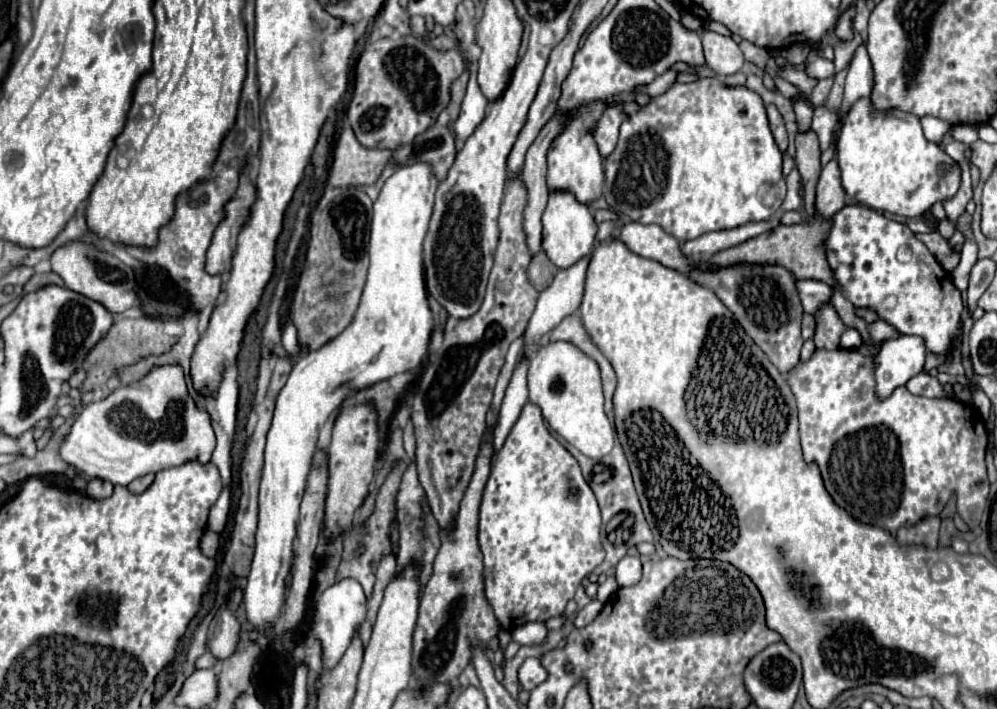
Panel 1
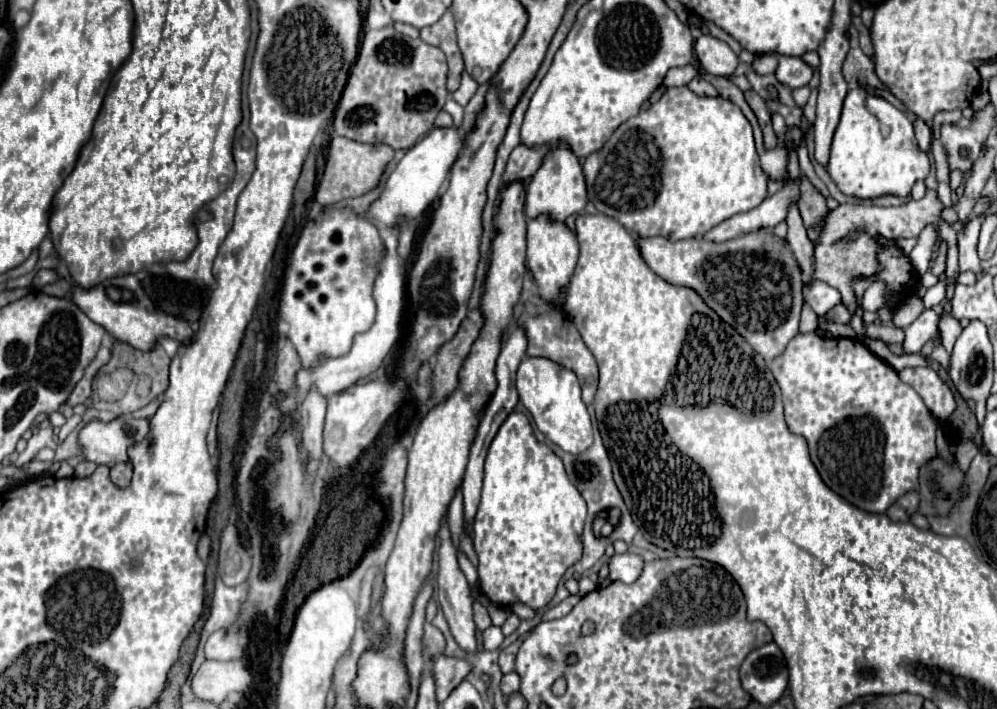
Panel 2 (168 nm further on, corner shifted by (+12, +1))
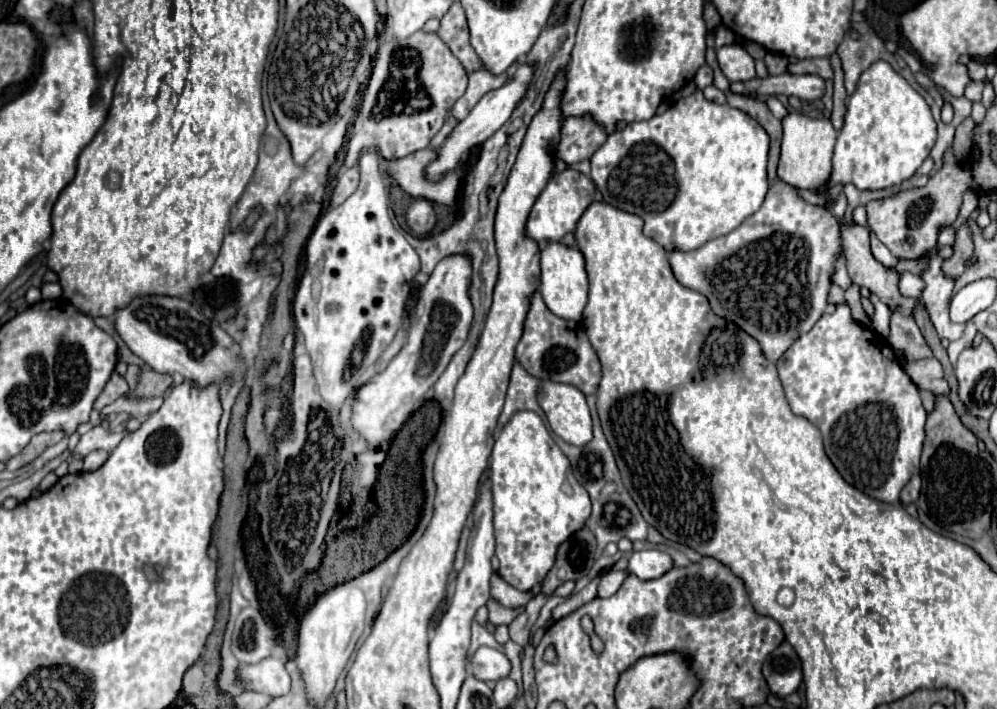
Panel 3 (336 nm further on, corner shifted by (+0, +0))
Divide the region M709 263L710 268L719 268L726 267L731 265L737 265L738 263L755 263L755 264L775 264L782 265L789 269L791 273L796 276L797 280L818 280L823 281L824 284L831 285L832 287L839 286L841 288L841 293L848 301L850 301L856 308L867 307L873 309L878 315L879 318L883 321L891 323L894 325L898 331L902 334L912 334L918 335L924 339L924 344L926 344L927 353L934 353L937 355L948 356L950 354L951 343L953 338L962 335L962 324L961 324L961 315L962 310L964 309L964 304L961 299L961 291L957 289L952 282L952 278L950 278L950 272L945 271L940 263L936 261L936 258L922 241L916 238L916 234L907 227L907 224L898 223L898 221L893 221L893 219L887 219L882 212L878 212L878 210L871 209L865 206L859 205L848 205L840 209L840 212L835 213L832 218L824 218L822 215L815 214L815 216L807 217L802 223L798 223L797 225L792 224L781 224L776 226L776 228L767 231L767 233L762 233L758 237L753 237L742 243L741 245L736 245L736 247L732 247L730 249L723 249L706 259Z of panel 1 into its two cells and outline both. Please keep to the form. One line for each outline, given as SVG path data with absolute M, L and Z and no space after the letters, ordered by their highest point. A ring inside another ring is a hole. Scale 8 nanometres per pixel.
M848 205L840 209L840 212L835 213L832 216L833 225L828 235L826 242L826 254L828 259L828 264L832 268L834 273L834 278L836 278L837 286L841 288L841 293L848 301L850 301L856 308L867 307L873 309L878 315L879 318L883 321L891 323L894 325L898 331L902 334L912 334L918 335L924 339L924 344L926 344L927 353L934 353L937 355L948 356L950 354L951 343L953 338L962 335L962 324L961 324L961 315L962 310L964 309L964 304L961 299L961 291L957 289L950 278L950 272L945 271L940 263L936 261L936 258L922 241L916 238L916 234L907 227L907 224L898 223L898 221L893 221L893 219L887 219L882 212L878 210L871 209L865 206L859 205Z
M819 214L807 217L802 223L797 225L782 223L776 228L767 231L767 233L753 237L753 239L741 245L723 249L723 251L706 260L710 268L726 267L737 265L738 263L782 265L789 269L797 280L818 280L832 287L837 287L836 278L834 278L832 268L828 264L826 254L826 242L832 225L832 218L824 218Z

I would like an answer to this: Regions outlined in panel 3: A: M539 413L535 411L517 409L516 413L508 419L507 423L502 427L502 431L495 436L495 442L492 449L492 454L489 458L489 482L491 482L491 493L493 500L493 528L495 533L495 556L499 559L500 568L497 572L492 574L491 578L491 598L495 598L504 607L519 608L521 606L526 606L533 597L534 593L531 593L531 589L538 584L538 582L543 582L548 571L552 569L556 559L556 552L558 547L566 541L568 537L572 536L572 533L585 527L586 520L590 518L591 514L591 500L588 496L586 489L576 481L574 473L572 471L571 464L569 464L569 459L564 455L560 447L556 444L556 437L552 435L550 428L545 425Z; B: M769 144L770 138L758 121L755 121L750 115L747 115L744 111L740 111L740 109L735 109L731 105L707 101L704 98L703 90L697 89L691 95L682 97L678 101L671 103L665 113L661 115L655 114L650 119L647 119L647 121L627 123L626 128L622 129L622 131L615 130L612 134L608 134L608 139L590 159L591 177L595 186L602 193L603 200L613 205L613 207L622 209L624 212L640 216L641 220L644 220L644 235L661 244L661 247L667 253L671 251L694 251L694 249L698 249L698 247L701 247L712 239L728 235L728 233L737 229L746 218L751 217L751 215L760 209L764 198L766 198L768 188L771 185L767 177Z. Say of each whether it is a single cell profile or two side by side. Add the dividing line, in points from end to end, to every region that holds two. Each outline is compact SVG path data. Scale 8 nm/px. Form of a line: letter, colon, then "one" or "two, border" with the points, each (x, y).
A: two, border (497, 572), (501, 578), (519, 590), (529, 591)
B: one

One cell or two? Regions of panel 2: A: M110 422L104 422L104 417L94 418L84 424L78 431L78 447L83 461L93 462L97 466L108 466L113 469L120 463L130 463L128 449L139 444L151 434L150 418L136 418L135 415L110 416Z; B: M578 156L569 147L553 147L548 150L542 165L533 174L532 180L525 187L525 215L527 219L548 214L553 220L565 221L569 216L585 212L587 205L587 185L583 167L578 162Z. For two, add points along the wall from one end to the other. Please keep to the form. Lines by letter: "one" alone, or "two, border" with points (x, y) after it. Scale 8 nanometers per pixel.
A: one
B: one

